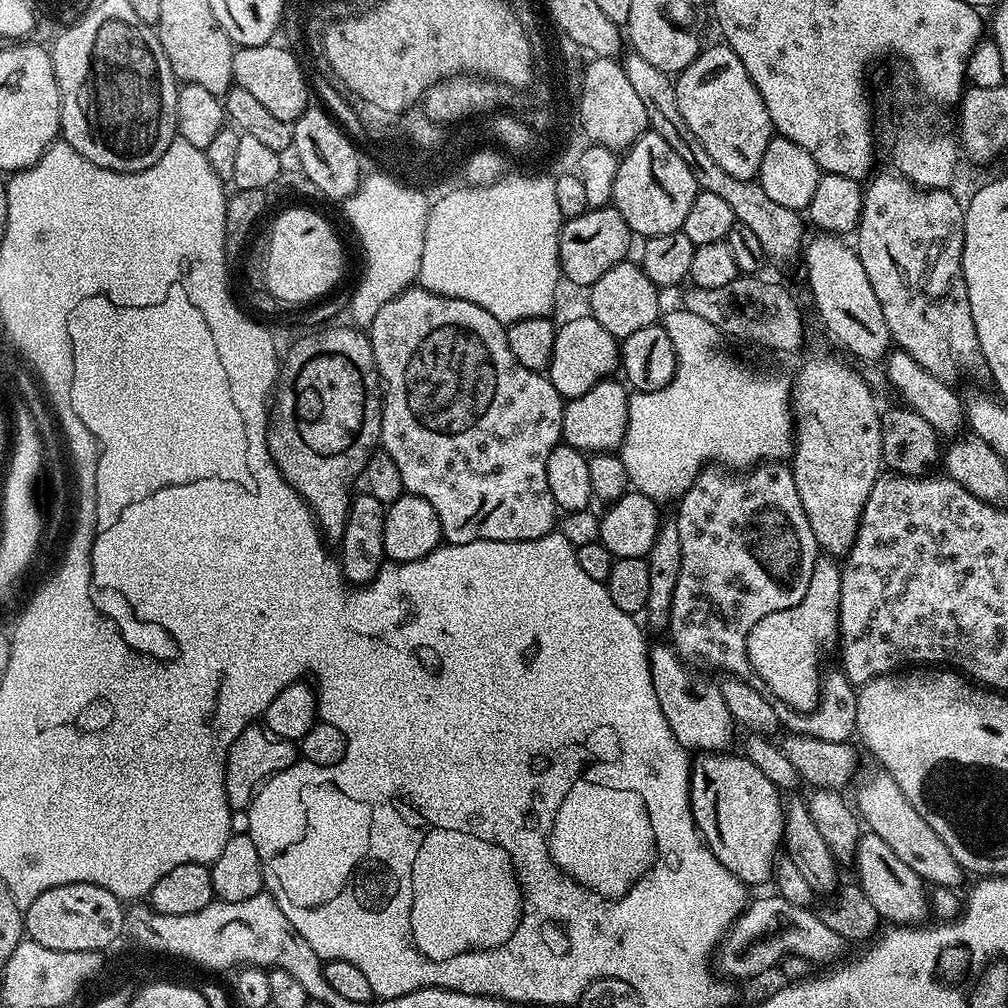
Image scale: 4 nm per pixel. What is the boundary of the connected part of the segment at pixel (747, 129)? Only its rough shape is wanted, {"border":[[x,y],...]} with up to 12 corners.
{"border":[[726,43],[675,81],[678,110],[726,174],[756,180],[774,129]]}

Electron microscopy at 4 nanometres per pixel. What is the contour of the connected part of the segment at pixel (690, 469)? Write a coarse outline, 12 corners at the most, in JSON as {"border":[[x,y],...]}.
{"border":[[681,306],[676,373],[633,391],[633,489],[684,495],[717,460],[784,462],[793,385],[755,376]]}

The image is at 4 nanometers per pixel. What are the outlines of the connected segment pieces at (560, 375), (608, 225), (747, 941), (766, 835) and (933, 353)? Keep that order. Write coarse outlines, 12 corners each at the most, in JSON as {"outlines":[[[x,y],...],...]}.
{"outlines":[[[590,314],[557,327],[546,375],[565,401],[617,371],[617,337]],[[614,206],[564,220],[563,279],[587,289],[634,233]],[[753,899],[714,964],[729,981],[785,956],[828,966],[846,948],[811,907]],[[742,754],[691,761],[692,817],[744,885],[773,879],[780,789]],[[891,171],[854,247],[895,347],[985,375],[965,205]]]}

